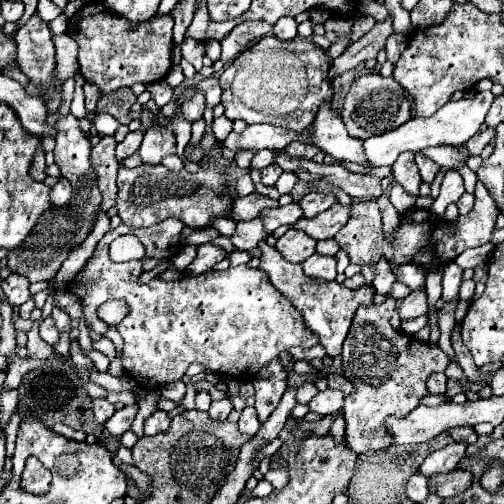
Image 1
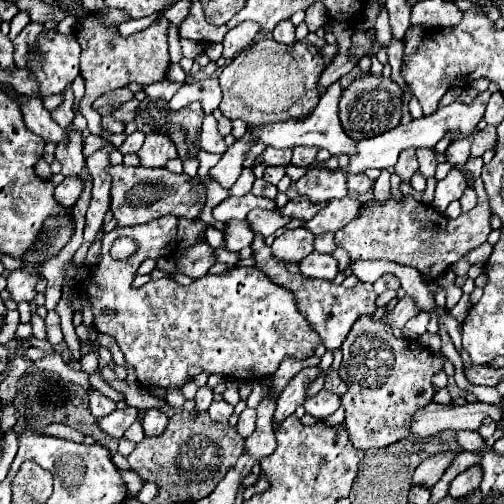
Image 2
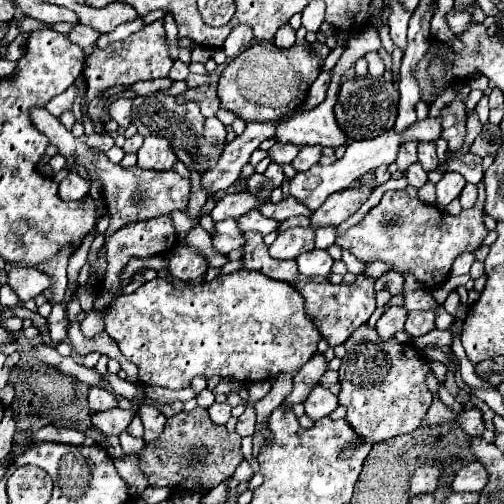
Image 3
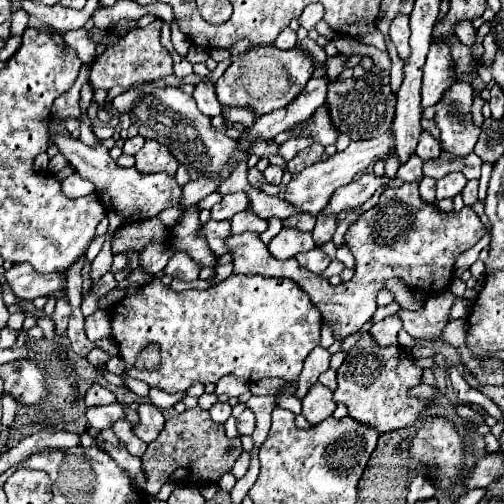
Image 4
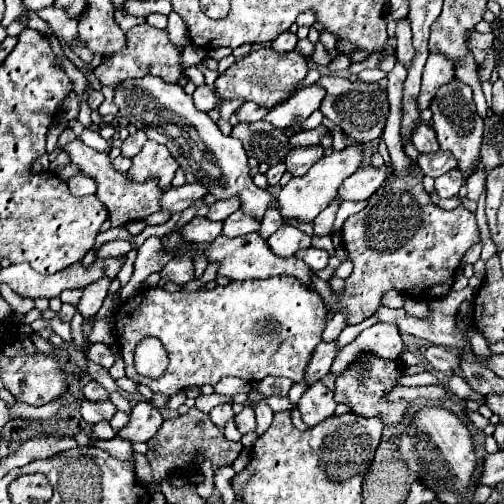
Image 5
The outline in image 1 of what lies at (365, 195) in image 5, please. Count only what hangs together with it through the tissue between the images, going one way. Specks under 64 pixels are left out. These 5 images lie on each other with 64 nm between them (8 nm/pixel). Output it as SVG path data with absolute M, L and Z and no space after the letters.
M336 202L332 208L324 210L322 214L314 216L314 218L300 218L294 228L304 230L306 234L310 234L316 240L326 240L326 238L334 238L334 234L348 222L350 216L350 208L346 204Z

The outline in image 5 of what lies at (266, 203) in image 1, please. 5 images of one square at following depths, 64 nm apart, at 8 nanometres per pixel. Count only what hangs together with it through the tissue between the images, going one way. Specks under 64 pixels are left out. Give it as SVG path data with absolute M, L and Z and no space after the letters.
M232 198L232 200L216 200L210 208L208 208L208 214L206 214L206 218L208 220L226 220L232 212L236 212L240 208L240 202L236 200L236 198Z

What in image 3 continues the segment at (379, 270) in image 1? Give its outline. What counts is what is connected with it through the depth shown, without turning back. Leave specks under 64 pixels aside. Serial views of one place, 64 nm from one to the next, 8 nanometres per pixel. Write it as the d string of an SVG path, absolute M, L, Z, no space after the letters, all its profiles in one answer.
M386 272L376 280L376 290L388 290L392 296L404 298L404 276L398 272Z

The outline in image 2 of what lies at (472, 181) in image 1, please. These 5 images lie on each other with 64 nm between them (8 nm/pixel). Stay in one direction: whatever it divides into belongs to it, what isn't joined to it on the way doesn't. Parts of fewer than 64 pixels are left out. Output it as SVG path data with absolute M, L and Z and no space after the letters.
M476 130L468 137L452 142L446 150L446 159L453 167L464 166L470 156L470 147L474 140Z

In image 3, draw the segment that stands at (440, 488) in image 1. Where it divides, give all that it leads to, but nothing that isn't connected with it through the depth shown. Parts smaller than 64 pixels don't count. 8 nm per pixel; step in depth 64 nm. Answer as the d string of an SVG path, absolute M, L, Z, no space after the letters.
M478 460L464 466L454 482L452 482L452 490L454 492L480 492L484 490L484 484L488 484L488 472L484 470L484 464L480 464Z

